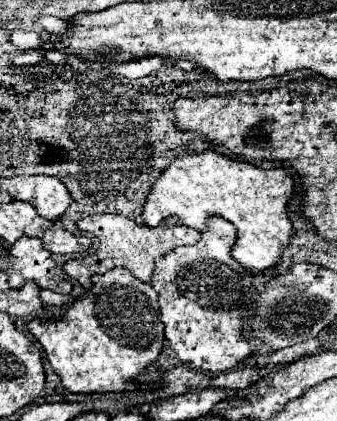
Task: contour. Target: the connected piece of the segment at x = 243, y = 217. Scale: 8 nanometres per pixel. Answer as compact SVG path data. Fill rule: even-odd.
M204 151L198 155L180 157L160 175L146 199L142 217L148 227L156 227L168 217L180 217L186 227L200 233L204 231L208 219L228 219L238 231L232 257L244 269L260 273L278 265L280 255L296 235L288 217L292 197L294 179L286 173L286 169L264 171L250 163L240 163L220 153Z

